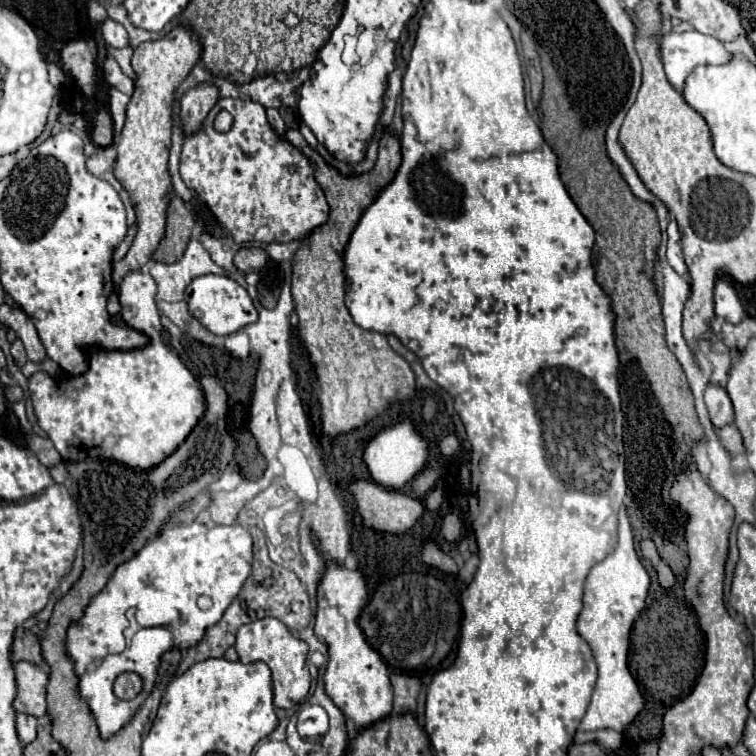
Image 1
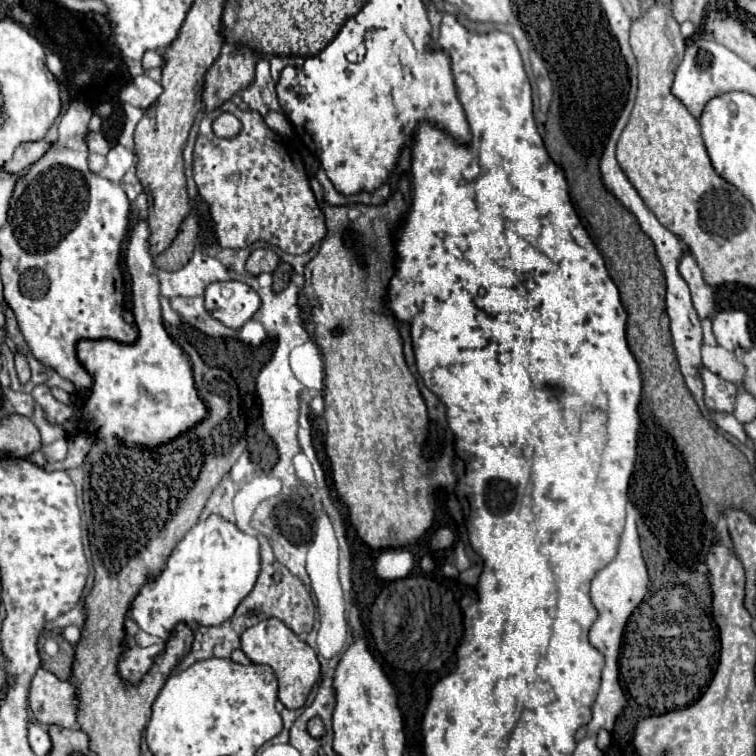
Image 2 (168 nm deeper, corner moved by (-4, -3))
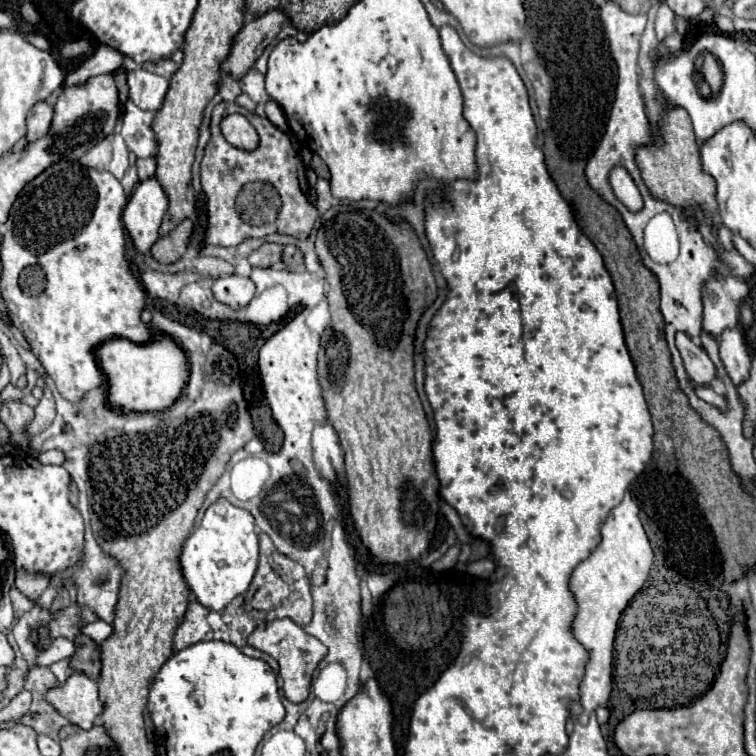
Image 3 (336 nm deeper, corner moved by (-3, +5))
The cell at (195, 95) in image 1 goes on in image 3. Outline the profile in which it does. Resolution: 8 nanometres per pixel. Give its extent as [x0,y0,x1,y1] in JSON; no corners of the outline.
[222,10,288,78]

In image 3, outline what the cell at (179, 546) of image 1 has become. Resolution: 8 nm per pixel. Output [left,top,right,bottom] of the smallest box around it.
[182,498,258,610]

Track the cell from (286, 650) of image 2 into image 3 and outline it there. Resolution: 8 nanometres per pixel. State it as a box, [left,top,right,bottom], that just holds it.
[248,618,328,702]

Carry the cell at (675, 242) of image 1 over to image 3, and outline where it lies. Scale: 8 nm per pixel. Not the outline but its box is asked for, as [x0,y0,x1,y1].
[704,278,750,342]

